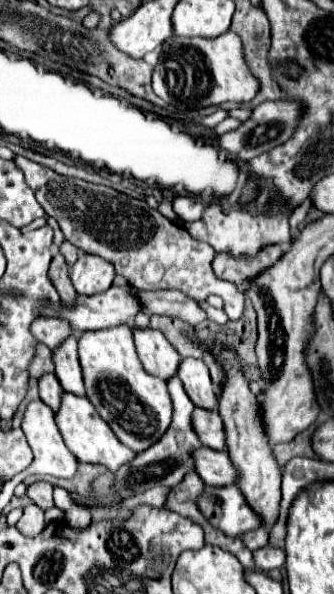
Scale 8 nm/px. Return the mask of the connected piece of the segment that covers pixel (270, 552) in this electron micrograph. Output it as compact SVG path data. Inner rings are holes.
M267 547L265 549L257 549L253 551L253 561L255 561L255 567L261 569L261 571L269 571L269 569L281 569L285 565L285 553L283 549L273 549L273 547Z

